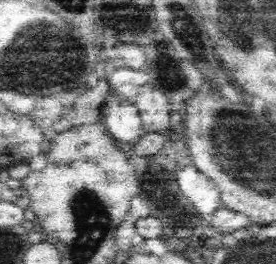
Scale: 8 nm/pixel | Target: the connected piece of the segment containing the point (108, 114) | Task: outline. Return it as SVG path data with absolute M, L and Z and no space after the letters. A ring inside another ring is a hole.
M109 93L104 104L101 109L106 131L116 141L134 145L145 134L140 113L134 103L120 95Z

